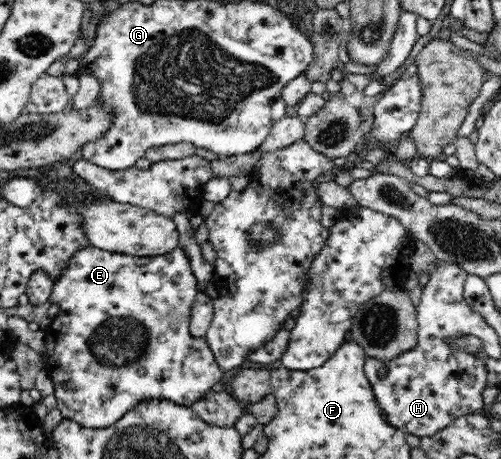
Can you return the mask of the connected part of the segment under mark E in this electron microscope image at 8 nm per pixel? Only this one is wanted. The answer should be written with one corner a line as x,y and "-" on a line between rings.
94,246
84,247
72,254
66,264
66,270
54,281
50,293
51,304
58,304
60,311
51,319
50,324
42,329
45,334
46,371
54,383
56,407
62,413
63,418
69,418
80,426
88,428
104,428
118,422
123,414
130,412
136,404
144,400
169,400
180,406
189,407
193,402
200,400
216,382
221,382
224,372
220,370
207,340
205,337
194,338
190,334
191,306
198,293
196,288
198,283
199,281
192,273
189,258
179,246
168,254
151,257
128,256
118,252
100,250

